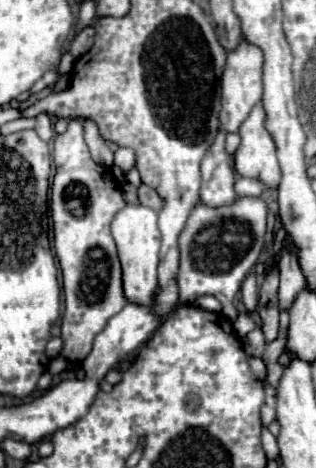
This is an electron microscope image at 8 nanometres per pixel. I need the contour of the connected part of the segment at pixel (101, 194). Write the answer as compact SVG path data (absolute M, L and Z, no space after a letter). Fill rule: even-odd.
M68 129L66 133L54 139L54 163L56 163L56 175L52 183L50 209L54 221L54 249L64 275L64 305L66 305L62 317L62 335L60 335L64 345L58 357L66 361L84 361L92 351L94 337L106 327L108 319L128 303L122 289L122 267L116 255L114 239L110 235L110 221L126 205L126 201L114 177L92 159L90 149L84 141L84 129Z

